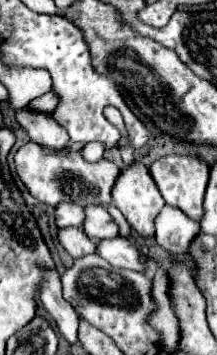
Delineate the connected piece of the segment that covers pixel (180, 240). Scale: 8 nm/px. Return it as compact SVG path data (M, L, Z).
M164 206L156 218L156 242L166 250L166 258L184 260L188 246L198 232L198 222L194 222L174 206Z

